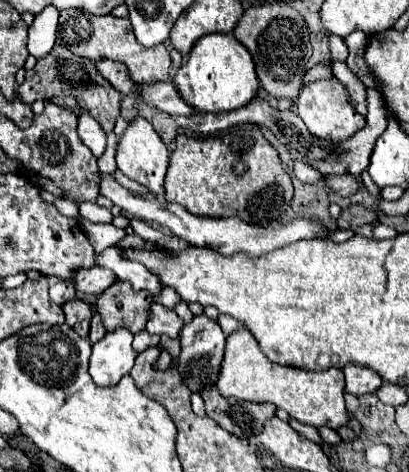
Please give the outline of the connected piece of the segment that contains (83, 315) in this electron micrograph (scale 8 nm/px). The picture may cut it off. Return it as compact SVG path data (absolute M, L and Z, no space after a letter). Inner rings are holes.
M67 301L63 305L63 313L67 317L67 323L73 327L77 325L79 321L85 321L85 319L91 319L91 307L85 303L85 301Z

